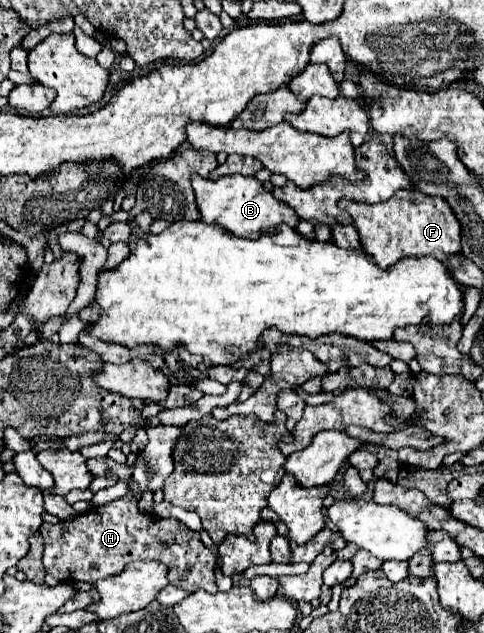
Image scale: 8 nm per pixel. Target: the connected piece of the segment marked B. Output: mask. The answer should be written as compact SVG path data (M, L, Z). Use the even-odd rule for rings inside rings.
M193 174L191 186L195 190L195 202L197 202L197 210L201 214L201 222L219 224L235 236L257 238L261 232L275 230L281 222L289 224L291 228L297 226L299 218L297 218L295 210L291 210L291 206L287 206L285 202L273 198L273 194L269 190L265 190L261 186L261 182L255 180L253 176L231 174L231 176L223 176L213 182L209 178L201 178L199 174Z

